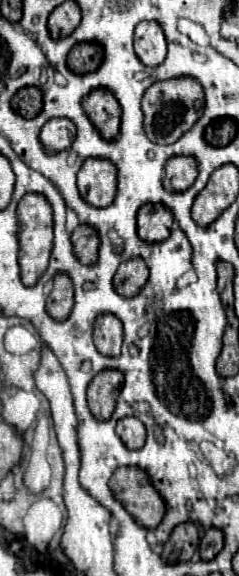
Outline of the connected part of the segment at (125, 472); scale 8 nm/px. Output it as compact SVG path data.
M119 467L111 481L111 491L143 527L157 527L165 517L165 499L139 467Z

